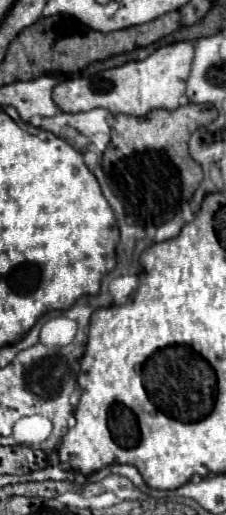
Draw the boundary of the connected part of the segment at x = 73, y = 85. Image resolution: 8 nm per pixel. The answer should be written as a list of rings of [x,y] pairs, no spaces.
[[[181,41],[159,47],[143,61],[131,61],[115,69],[103,71],[101,77],[65,79],[53,89],[53,101],[65,113],[81,113],[95,107],[103,107],[111,113],[125,113],[133,117],[145,117],[153,109],[177,109],[185,95],[185,83],[193,63],[193,43]]]

